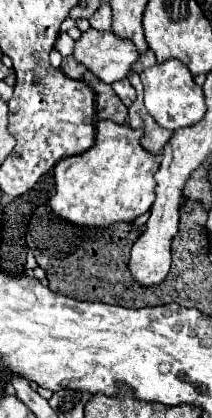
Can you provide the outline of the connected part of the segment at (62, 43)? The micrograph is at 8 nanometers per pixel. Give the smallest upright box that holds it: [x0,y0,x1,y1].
[55,33,73,57]

